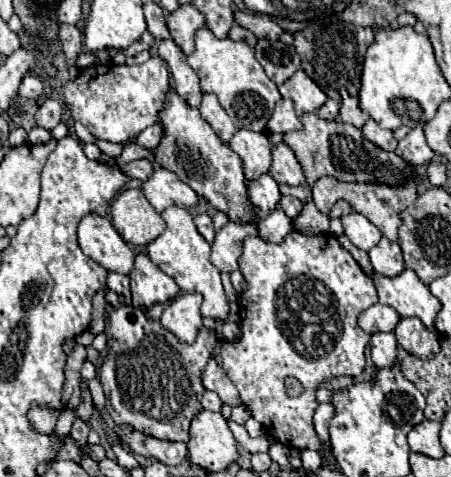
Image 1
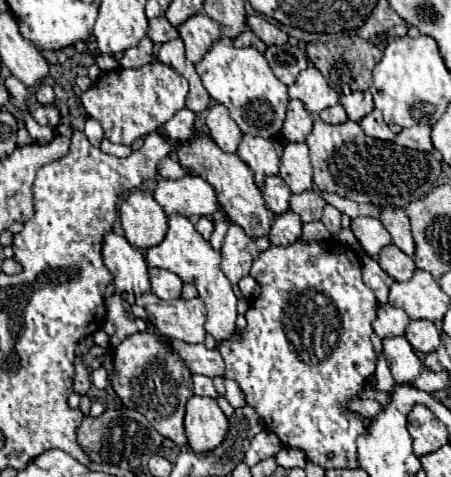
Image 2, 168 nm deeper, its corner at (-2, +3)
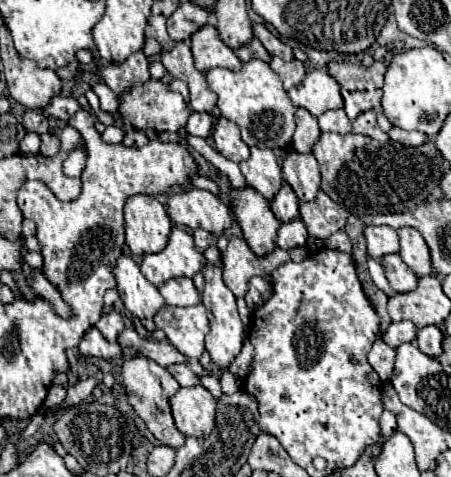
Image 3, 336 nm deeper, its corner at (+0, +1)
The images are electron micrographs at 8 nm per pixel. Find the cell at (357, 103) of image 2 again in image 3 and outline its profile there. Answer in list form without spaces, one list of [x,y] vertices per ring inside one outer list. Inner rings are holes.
[[[352,91],[350,95],[344,95],[344,111],[350,119],[356,119],[360,113],[368,109],[380,107],[380,95],[382,91]]]

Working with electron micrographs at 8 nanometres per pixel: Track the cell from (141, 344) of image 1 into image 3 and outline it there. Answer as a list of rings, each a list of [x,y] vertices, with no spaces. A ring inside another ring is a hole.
[[[134,355],[124,359],[122,363],[122,387],[126,391],[126,399],[130,403],[130,407],[134,409],[134,413],[146,423],[146,427],[150,429],[150,433],[168,447],[182,447],[186,437],[176,429],[174,419],[172,419],[172,411],[170,411],[170,395],[174,395],[180,385],[174,379],[174,375],[170,375],[170,371],[158,363],[154,363],[152,359],[146,359],[144,355]]]

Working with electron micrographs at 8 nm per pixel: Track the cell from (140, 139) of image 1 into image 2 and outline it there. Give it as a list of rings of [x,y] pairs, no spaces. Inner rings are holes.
[[[182,109],[166,125],[162,125],[162,135],[166,135],[170,141],[186,141],[194,133],[194,121],[196,113],[192,113],[190,109]]]

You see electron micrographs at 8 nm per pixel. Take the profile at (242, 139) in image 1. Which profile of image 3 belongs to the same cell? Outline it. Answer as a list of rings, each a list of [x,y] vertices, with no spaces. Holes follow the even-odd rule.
[[[250,149],[250,159],[240,161],[240,171],[250,187],[262,193],[268,201],[278,193],[282,185],[280,165],[270,149]]]

